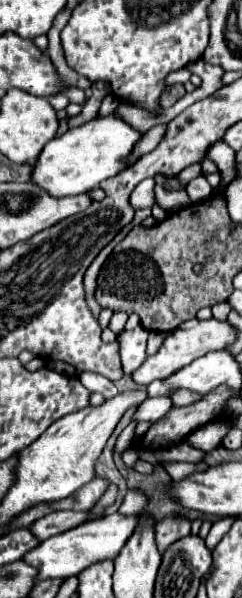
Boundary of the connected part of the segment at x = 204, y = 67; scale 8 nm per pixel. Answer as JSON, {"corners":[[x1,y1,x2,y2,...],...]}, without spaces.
{"corners":[[196,60,188,66,188,70,192,74,198,74,202,78,202,86,200,86,200,96,202,98,208,98,212,96,214,92,218,92,220,88,224,88,222,84,222,76,224,76,224,70,220,66,210,66,206,64,204,60]]}

